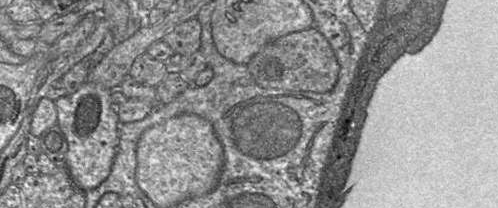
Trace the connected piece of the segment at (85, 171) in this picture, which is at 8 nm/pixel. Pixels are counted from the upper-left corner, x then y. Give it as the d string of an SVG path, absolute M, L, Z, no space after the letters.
M86 81L75 93L60 97L54 102L58 112L57 124L68 143L66 169L81 189L84 191L94 189L109 176L118 145L118 114L110 101L110 90Z

